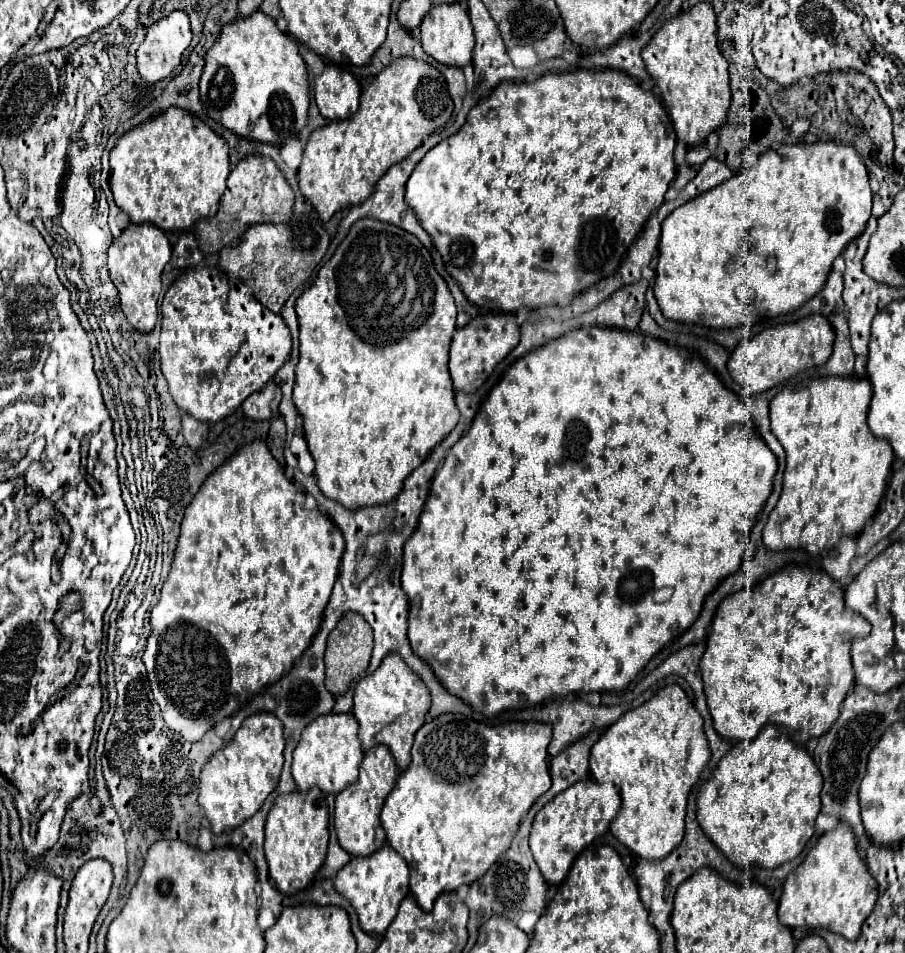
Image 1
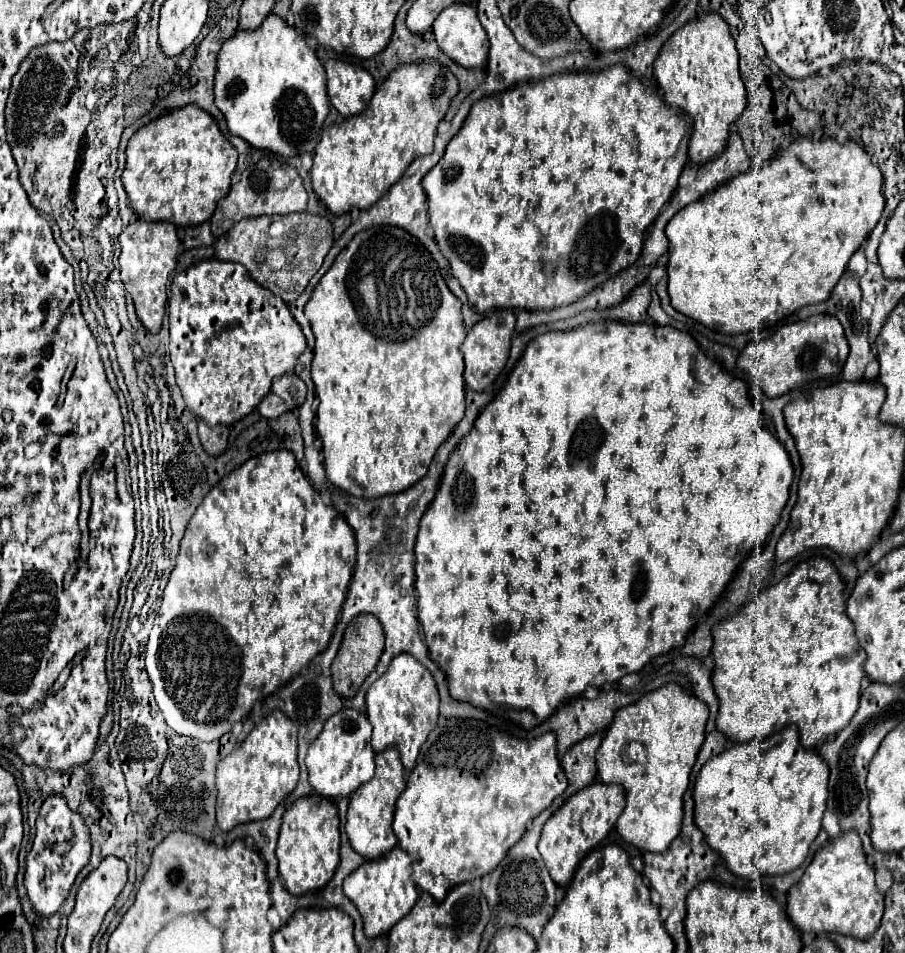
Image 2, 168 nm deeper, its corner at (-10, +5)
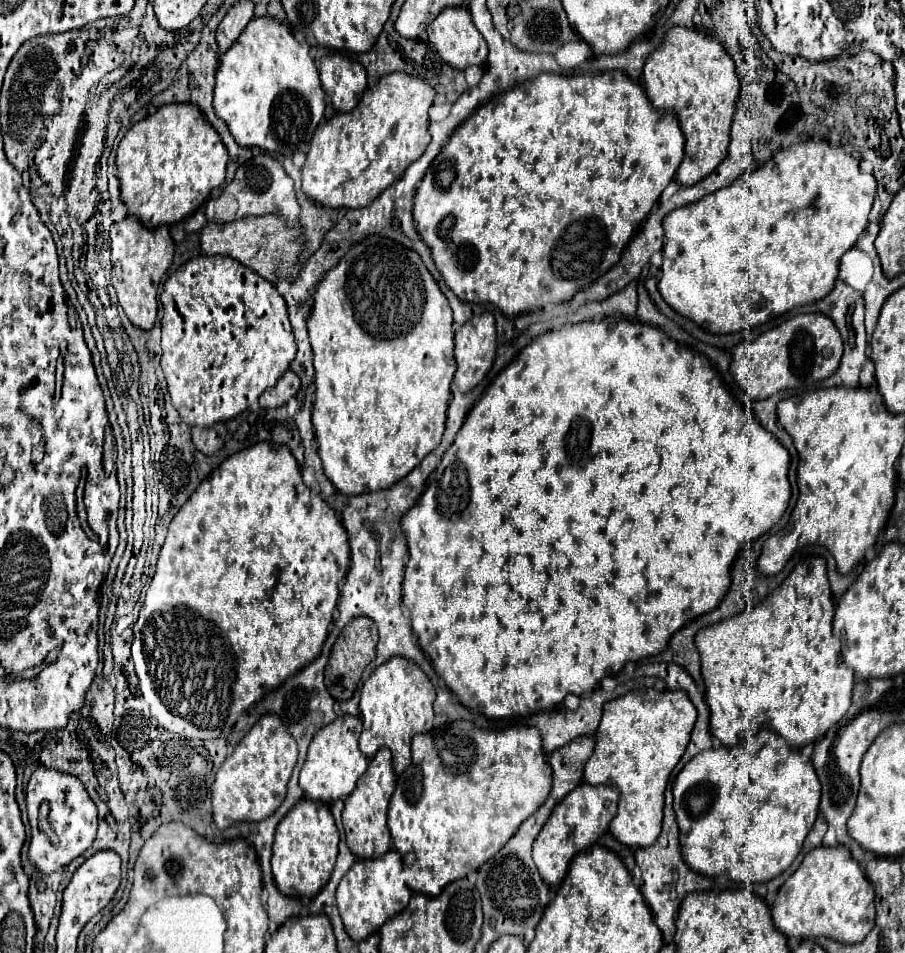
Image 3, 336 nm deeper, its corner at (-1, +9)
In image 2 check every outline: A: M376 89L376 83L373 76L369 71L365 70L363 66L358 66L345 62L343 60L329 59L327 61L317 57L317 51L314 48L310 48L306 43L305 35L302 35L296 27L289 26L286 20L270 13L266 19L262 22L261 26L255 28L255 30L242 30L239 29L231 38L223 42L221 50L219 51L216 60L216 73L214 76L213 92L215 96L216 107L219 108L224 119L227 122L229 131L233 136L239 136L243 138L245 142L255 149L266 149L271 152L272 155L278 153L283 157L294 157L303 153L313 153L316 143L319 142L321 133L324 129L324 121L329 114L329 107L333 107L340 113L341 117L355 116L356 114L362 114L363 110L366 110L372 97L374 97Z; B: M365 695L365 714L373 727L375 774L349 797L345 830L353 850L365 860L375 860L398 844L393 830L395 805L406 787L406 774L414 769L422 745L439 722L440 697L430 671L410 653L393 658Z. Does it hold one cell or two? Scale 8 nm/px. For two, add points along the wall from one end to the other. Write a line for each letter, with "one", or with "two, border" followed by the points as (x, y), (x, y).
A: two, border (324, 60), (322, 65), (326, 75), (326, 93), (330, 105)
B: two, border (375, 753), (388, 745), (393, 745), (399, 751), (400, 760), (406, 773)

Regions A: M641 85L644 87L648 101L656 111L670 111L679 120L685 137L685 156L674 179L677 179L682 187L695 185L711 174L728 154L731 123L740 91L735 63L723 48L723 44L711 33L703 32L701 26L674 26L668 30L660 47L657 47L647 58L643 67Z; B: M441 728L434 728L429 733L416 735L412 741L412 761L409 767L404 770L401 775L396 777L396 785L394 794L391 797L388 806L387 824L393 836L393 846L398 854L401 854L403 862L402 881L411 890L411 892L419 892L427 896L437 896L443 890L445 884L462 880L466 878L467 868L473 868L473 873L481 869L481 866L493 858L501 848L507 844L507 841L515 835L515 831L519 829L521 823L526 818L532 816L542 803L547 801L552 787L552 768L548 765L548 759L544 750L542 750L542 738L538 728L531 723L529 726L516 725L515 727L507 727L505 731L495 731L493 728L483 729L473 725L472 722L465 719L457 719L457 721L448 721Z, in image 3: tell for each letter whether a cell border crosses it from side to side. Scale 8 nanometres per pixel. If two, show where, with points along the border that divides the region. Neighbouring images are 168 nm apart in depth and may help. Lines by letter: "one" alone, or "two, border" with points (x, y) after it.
A: one
B: one

